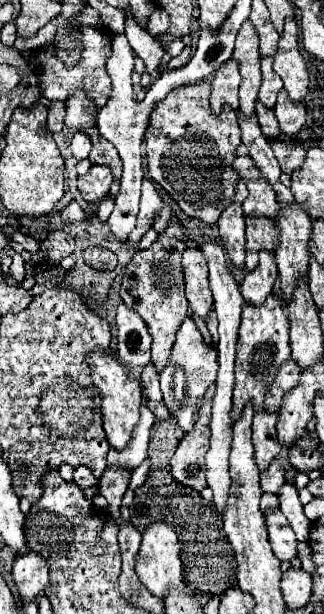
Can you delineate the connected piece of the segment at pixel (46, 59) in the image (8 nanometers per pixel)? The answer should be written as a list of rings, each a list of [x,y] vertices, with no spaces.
[[[83,27],[83,57],[81,63],[73,69],[65,69],[65,65],[53,55],[53,47],[45,45],[43,49],[35,51],[35,61],[29,65],[37,77],[39,77],[39,87],[45,93],[49,101],[67,101],[71,97],[71,91],[81,89],[89,99],[95,103],[95,109],[99,111],[111,95],[111,77],[107,75],[107,59],[111,53],[111,33],[103,29],[93,29],[93,27]]]

